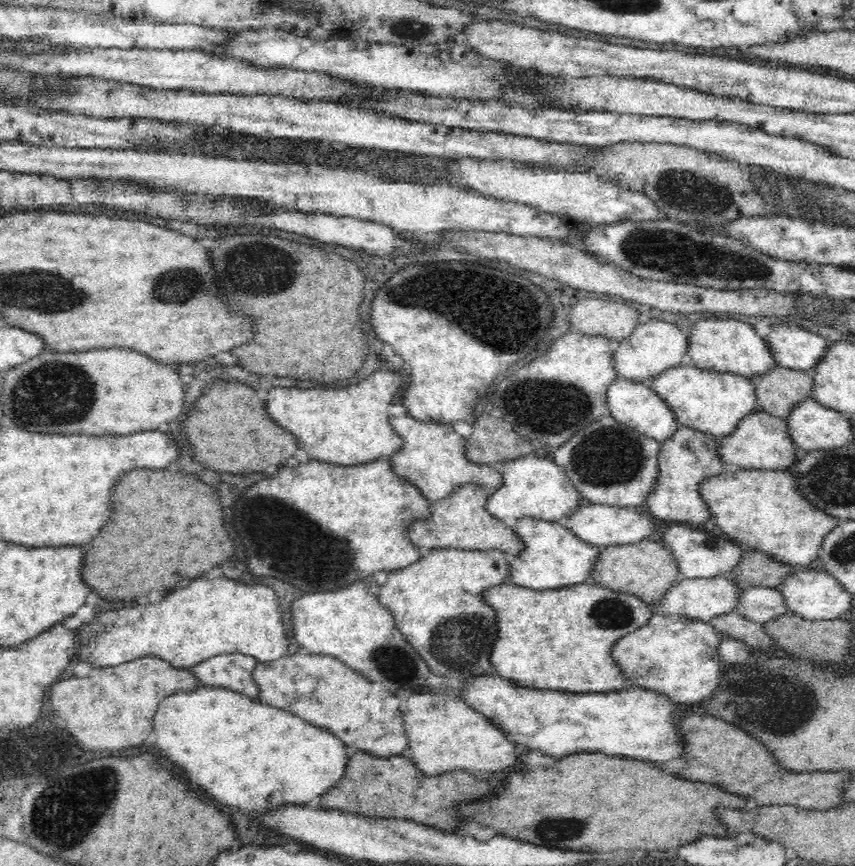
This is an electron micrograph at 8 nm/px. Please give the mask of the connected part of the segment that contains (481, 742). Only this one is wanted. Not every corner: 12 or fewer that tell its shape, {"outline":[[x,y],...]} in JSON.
{"outline":[[464,702],[400,706],[416,768],[498,772],[514,744]]}

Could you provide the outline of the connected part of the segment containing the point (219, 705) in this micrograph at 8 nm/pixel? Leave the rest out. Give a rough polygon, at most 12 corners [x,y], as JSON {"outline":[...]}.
{"outline":[[224,688],[160,702],[160,756],[244,814],[344,774],[328,730]]}

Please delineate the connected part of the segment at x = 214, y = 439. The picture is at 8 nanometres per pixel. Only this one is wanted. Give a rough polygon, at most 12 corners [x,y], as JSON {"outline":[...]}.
{"outline":[[236,382],[206,388],[182,432],[194,460],[258,472],[298,450]]}

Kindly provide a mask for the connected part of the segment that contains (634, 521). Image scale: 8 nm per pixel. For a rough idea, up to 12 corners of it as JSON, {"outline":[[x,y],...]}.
{"outline":[[607,503],[576,506],[568,529],[599,548],[648,539],[650,516]]}

